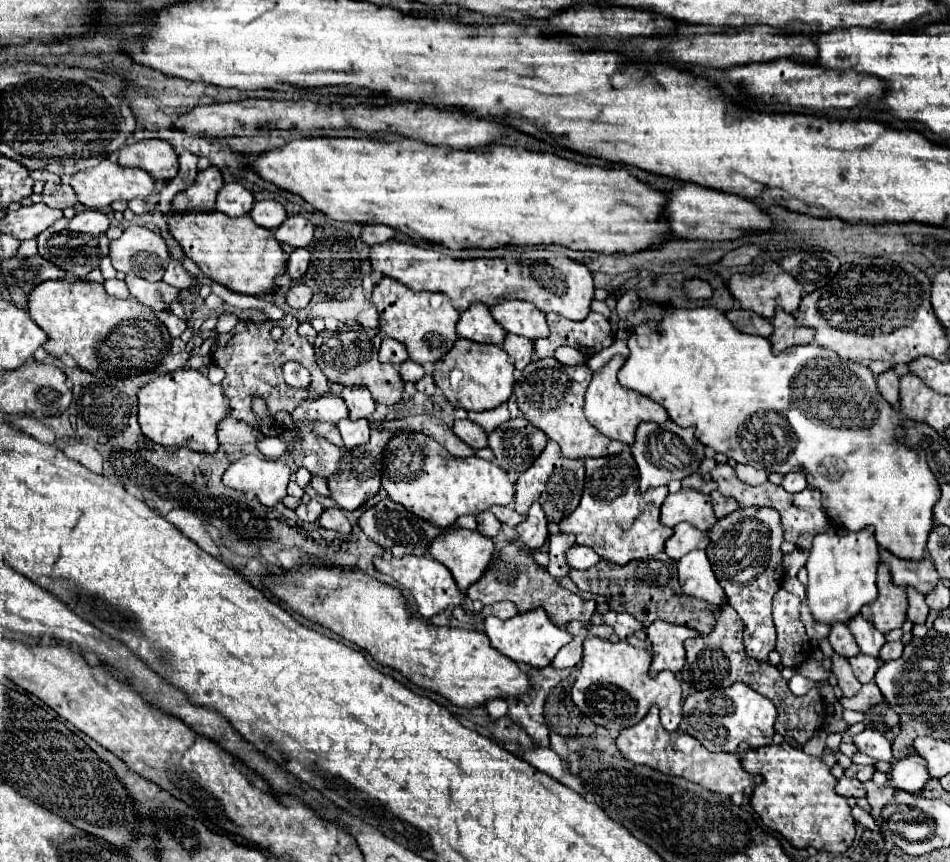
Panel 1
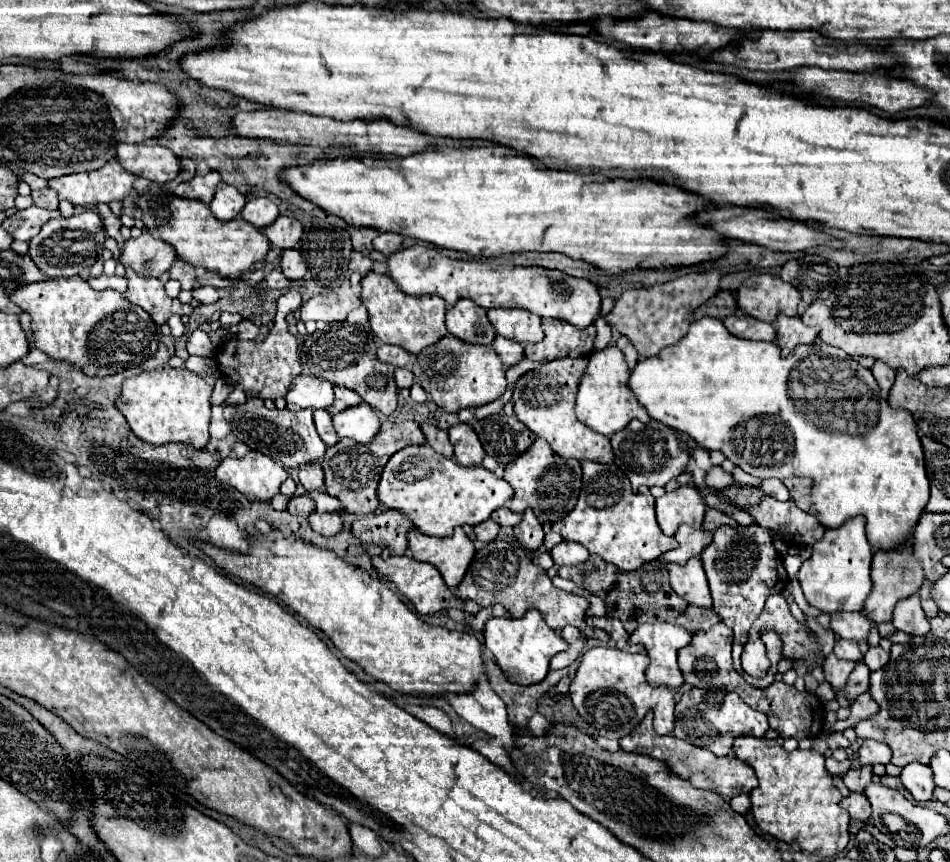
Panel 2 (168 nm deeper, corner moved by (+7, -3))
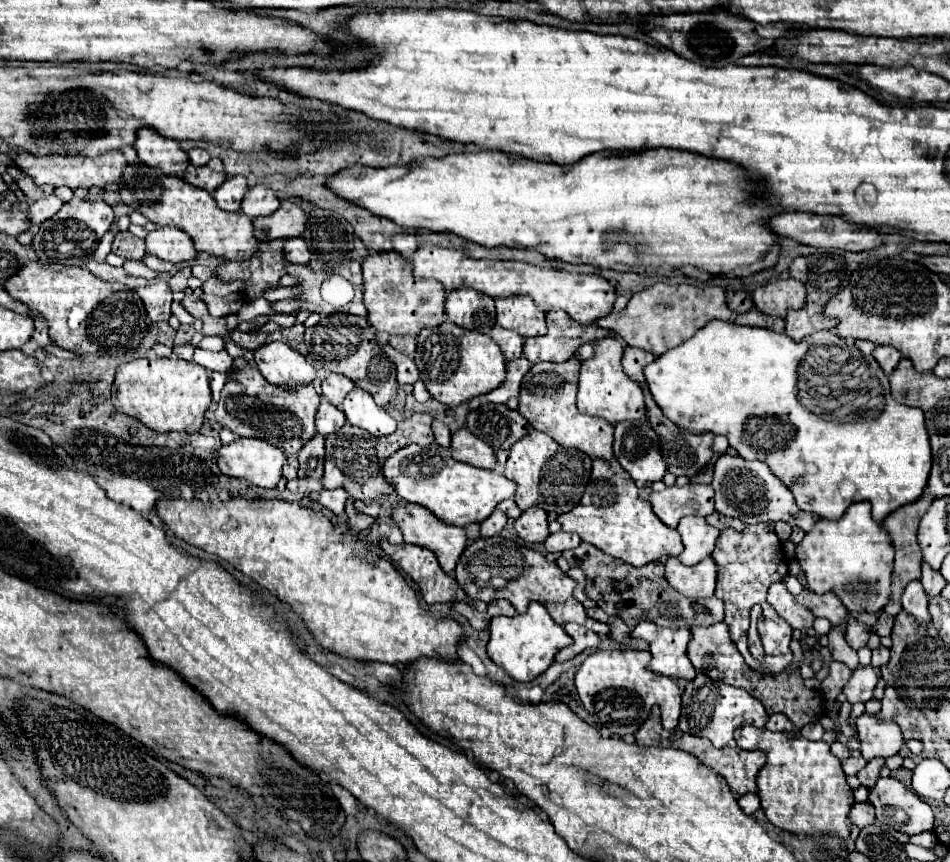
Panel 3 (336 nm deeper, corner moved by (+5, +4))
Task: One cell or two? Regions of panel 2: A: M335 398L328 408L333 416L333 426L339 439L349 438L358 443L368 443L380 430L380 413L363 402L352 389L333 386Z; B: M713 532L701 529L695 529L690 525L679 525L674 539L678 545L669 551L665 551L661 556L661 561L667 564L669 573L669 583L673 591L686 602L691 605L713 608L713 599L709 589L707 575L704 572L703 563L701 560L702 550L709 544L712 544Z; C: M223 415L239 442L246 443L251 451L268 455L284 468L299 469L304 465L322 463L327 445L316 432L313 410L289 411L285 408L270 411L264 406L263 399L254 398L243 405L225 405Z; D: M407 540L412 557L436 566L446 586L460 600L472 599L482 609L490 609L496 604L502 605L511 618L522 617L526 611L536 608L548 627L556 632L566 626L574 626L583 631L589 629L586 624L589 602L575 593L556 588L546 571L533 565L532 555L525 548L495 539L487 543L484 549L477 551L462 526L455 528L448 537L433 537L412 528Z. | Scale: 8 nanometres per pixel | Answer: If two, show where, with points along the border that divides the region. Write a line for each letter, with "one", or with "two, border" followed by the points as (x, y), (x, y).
A: two, border (362, 401), (360, 404), (349, 406), (333, 416)
B: two, border (700, 556), (691, 556), (683, 564), (674, 562), (667, 564)
C: one
D: two, border (476, 550), (465, 571), (455, 591)

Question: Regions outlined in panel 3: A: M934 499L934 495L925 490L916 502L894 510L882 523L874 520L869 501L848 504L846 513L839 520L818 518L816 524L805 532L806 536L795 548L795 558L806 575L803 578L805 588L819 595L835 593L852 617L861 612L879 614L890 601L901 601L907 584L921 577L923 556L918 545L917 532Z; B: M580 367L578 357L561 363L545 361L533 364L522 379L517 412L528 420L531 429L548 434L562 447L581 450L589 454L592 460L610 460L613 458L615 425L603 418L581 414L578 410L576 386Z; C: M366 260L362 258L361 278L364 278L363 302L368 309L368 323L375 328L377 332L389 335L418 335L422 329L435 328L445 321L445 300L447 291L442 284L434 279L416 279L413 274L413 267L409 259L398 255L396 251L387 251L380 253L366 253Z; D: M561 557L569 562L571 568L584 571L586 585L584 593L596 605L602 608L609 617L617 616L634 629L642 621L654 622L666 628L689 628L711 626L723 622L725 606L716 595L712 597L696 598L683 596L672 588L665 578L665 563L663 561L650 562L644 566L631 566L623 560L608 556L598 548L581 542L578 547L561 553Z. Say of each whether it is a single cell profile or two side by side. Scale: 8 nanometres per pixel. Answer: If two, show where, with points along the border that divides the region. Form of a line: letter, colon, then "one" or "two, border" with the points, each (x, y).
A: two, border (881, 523), (894, 548), (890, 575), (891, 600)
B: one
C: one
D: one

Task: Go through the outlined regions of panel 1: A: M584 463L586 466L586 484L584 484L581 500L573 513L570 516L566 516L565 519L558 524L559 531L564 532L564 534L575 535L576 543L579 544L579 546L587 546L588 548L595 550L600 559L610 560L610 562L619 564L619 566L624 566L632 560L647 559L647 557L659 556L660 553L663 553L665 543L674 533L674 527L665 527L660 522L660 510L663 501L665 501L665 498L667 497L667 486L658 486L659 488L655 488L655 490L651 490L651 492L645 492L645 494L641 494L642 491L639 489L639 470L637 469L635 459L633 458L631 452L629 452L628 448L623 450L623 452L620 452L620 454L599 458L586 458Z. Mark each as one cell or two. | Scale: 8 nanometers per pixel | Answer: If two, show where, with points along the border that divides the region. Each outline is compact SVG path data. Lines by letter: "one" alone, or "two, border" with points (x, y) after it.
A: one

